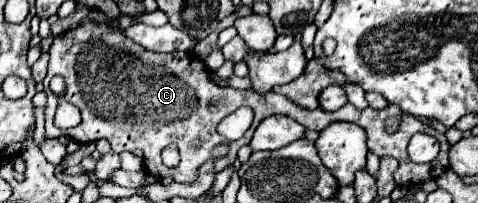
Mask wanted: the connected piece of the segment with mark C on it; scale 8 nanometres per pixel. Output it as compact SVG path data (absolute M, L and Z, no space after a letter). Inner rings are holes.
M85 17L75 27L69 27L65 33L61 33L57 39L53 39L53 45L49 49L49 55L51 55L49 73L43 81L45 93L47 93L47 107L45 107L45 133L47 133L47 137L65 135L77 143L107 139L111 143L113 153L141 149L145 155L145 169L147 169L147 173L153 171L151 173L153 177L173 177L177 183L193 183L197 179L199 167L203 163L207 163L215 145L227 143L231 149L229 157L215 161L217 163L215 173L219 173L225 167L235 163L239 147L249 145L253 131L257 129L257 125L265 117L281 113L281 115L287 115L287 117L299 121L307 129L315 129L315 131L323 131L327 125L331 125L335 121L357 123L359 127L363 127L367 131L367 145L369 145L371 153L375 153L377 157L395 157L399 161L399 167L393 173L399 187L415 187L415 185L425 183L429 179L437 179L449 167L449 159L447 159L449 143L445 143L447 141L445 135L423 125L419 119L405 115L405 117L401 117L401 127L395 135L389 135L385 131L385 119L401 115L401 109L395 105L389 105L381 111L371 109L371 107L359 111L357 107L347 103L347 107L343 107L335 113L327 113L323 109L315 109L315 111L303 109L303 107L295 105L289 97L273 93L273 91L261 95L251 89L239 91L233 87L219 87L217 83L213 83L207 65L193 51L189 51L189 53L147 51L141 45L137 45L135 41L131 41L123 31L109 27L111 21L113 19L107 19L107 23L99 23L95 19ZM55 75L65 77L65 83L67 83L65 99L69 103L73 103L75 107L79 107L79 111L81 111L83 121L75 129L63 131L53 125L53 117L57 111L57 97L51 93L49 81ZM243 105L253 109L253 113L255 113L253 125L239 141L225 141L217 133L217 125L221 119L225 119L227 115L231 115L233 111L237 111ZM415 133L427 133L441 143L441 151L439 151L437 159L433 159L431 163L425 163L425 165L417 165L409 159L407 143L409 143L411 135L415 135ZM169 143L177 143L179 153L181 153L181 163L175 169L167 169L161 161L161 151Z

